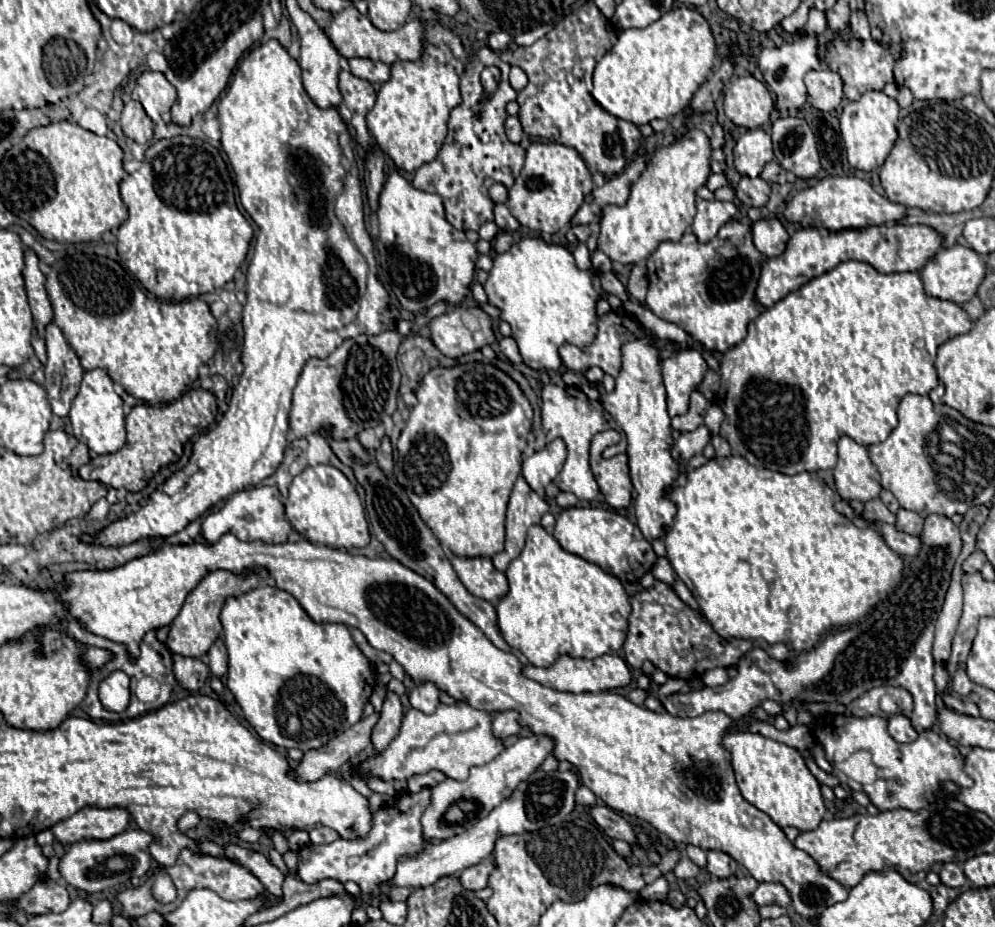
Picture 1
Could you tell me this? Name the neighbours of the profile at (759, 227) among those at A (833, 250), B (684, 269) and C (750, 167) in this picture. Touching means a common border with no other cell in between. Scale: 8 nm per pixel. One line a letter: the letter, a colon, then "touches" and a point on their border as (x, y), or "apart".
A: touches (783, 252)
B: touches (754, 243)
C: apart

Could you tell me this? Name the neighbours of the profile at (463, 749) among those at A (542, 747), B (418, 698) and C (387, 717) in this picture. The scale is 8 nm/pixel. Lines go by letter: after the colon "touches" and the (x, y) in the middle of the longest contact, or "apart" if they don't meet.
A: touches (473, 766)
B: touches (425, 712)
C: touches (396, 735)

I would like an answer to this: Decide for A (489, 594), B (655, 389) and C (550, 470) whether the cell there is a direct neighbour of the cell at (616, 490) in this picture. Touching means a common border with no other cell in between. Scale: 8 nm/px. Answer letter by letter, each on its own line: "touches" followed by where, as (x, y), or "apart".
A: apart
B: touches (630, 477)
C: apart

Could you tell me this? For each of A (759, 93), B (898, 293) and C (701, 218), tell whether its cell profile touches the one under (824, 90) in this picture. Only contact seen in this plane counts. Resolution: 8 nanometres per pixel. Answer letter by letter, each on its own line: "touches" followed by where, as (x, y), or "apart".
A: apart
B: apart
C: apart

